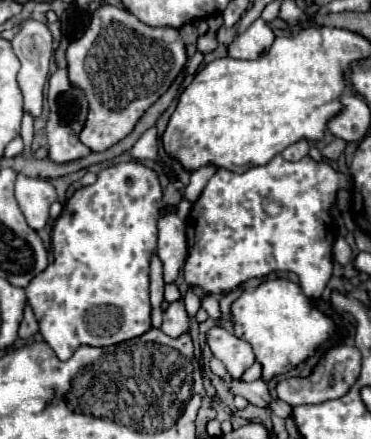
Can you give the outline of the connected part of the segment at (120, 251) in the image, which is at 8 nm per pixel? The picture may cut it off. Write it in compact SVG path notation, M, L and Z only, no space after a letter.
M125 161L103 169L93 185L77 189L65 203L65 211L59 221L55 221L51 233L53 263L25 289L39 323L39 333L61 361L67 361L81 345L107 347L139 337L151 329L149 261L157 247L157 215L161 205L163 193L159 175L139 161Z

